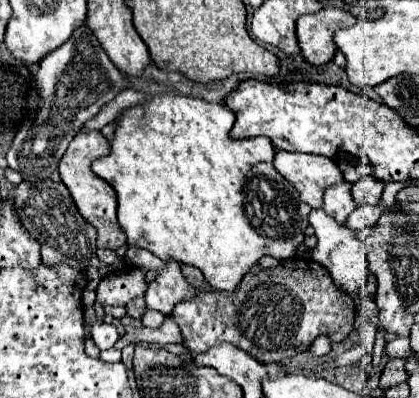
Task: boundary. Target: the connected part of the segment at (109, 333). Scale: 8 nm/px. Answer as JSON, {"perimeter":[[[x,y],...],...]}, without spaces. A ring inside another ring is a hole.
{"perimeter":[[[89,307],[87,313],[85,313],[85,319],[91,323],[91,337],[95,341],[95,345],[105,351],[105,349],[113,349],[115,343],[119,341],[119,333],[115,329],[115,325],[109,325],[109,323],[99,323],[95,319],[95,311]]]}

